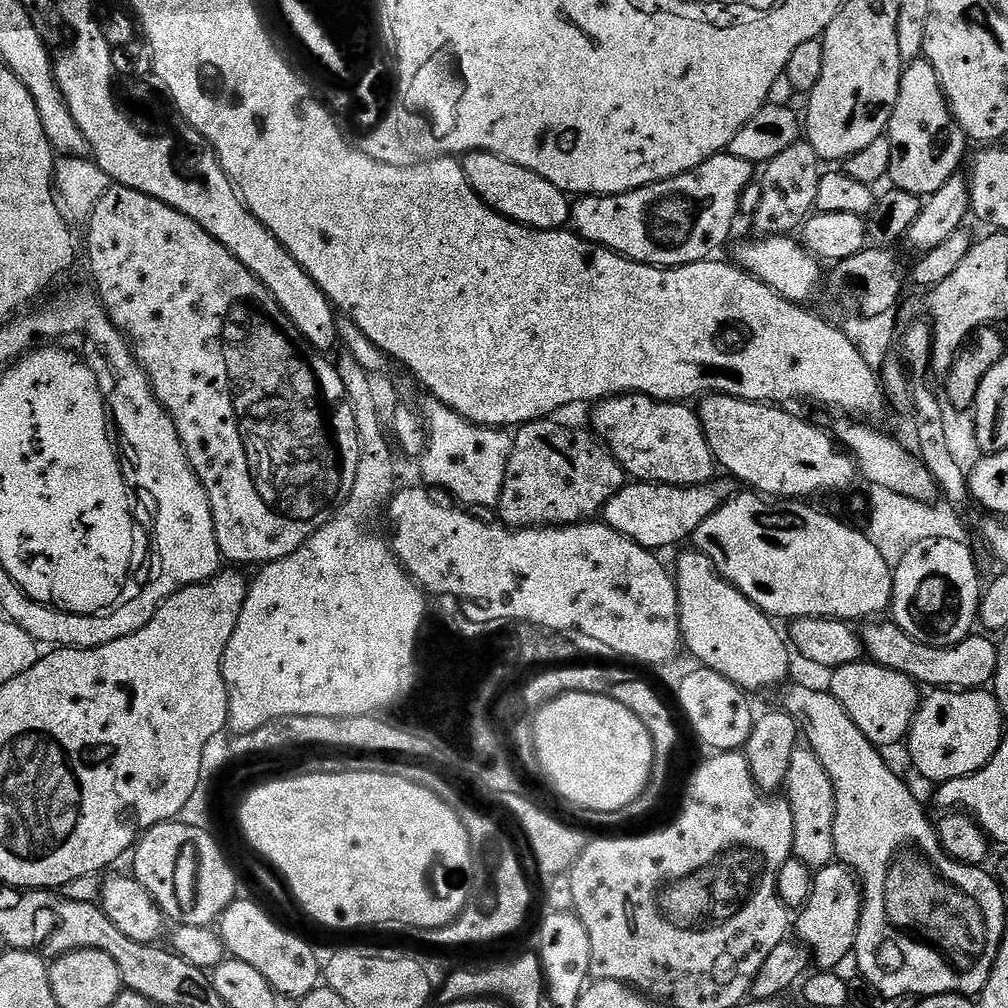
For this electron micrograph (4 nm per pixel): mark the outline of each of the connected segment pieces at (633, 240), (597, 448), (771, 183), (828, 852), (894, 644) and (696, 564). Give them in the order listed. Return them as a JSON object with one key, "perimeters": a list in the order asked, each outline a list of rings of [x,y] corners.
{"perimeters":[[[[731,154],[712,156],[702,166],[686,174],[678,174],[669,180],[639,188],[633,192],[623,192],[617,196],[581,196],[571,205],[570,224],[583,239],[592,244],[609,248],[627,260],[637,260],[640,264],[653,264],[656,268],[680,268],[717,255],[716,252],[728,240],[732,223],[740,212],[740,199],[748,184],[753,183],[754,166],[746,158]]],[[[552,418],[531,420],[515,429],[512,453],[506,466],[505,482],[498,505],[499,523],[509,528],[546,528],[591,521],[603,513],[606,502],[626,483],[624,467],[596,439],[591,431],[555,424]]],[[[807,139],[797,140],[794,146],[786,146],[782,154],[778,154],[763,165],[764,177],[759,177],[762,188],[762,202],[758,210],[750,217],[750,223],[757,228],[761,237],[787,236],[795,233],[809,216],[813,215],[818,198],[818,182],[822,175],[822,161],[808,144]]],[[[807,746],[797,747],[792,759],[792,768],[788,771],[786,781],[786,799],[794,814],[793,857],[813,870],[825,868],[828,864],[833,863],[836,854],[834,846],[834,814],[836,813],[834,786],[826,774],[826,770],[822,770],[818,758]]],[[[868,622],[863,625],[862,648],[867,655],[868,652],[872,655],[869,656],[871,663],[880,664],[883,668],[894,670],[898,674],[906,674],[911,680],[916,681],[917,685],[923,686],[925,689],[928,687],[928,690],[980,690],[991,685],[994,670],[998,666],[997,641],[995,639],[989,638],[987,635],[984,635],[984,637],[969,634],[966,639],[954,646],[935,648],[917,640],[911,640],[895,622],[880,623],[884,622]]],[[[687,551],[679,553],[674,567],[683,647],[692,651],[697,665],[722,674],[722,678],[730,678],[745,693],[783,685],[789,679],[790,648],[782,632],[772,625],[773,617],[718,575],[701,552]]]]}

